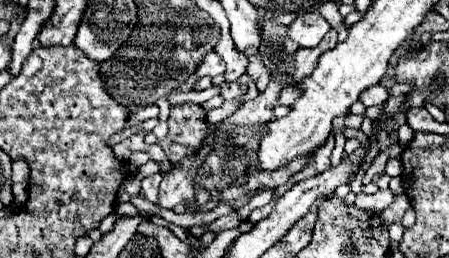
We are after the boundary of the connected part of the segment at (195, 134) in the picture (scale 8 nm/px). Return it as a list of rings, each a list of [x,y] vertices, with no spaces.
[[[173,105],[169,115],[169,133],[159,141],[167,159],[179,165],[185,157],[195,155],[209,135],[207,111],[201,105]]]

